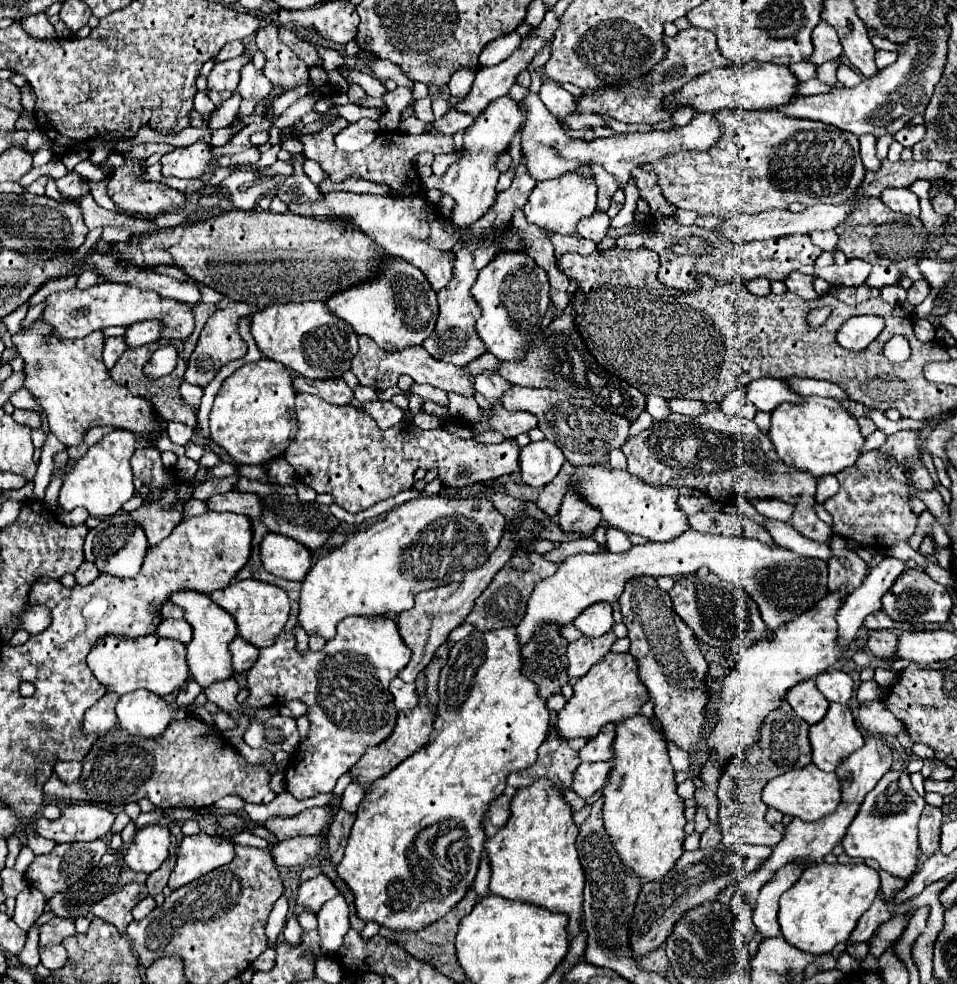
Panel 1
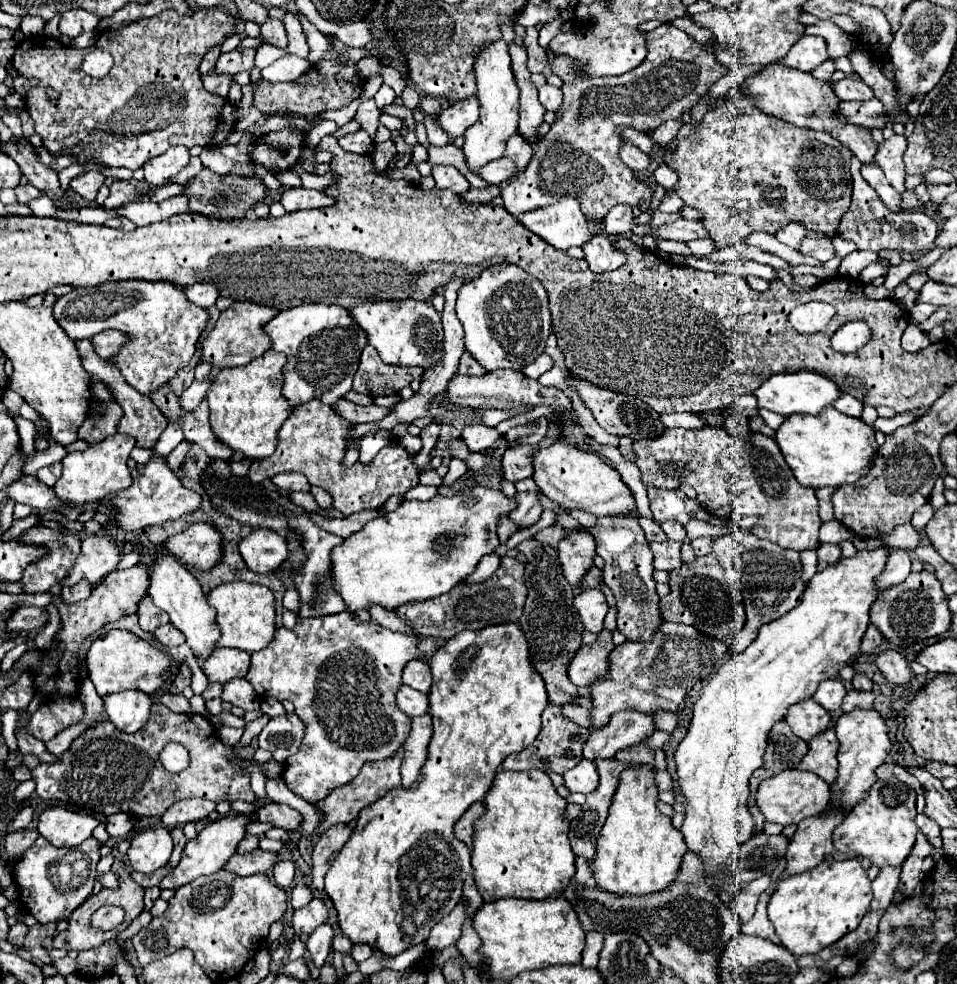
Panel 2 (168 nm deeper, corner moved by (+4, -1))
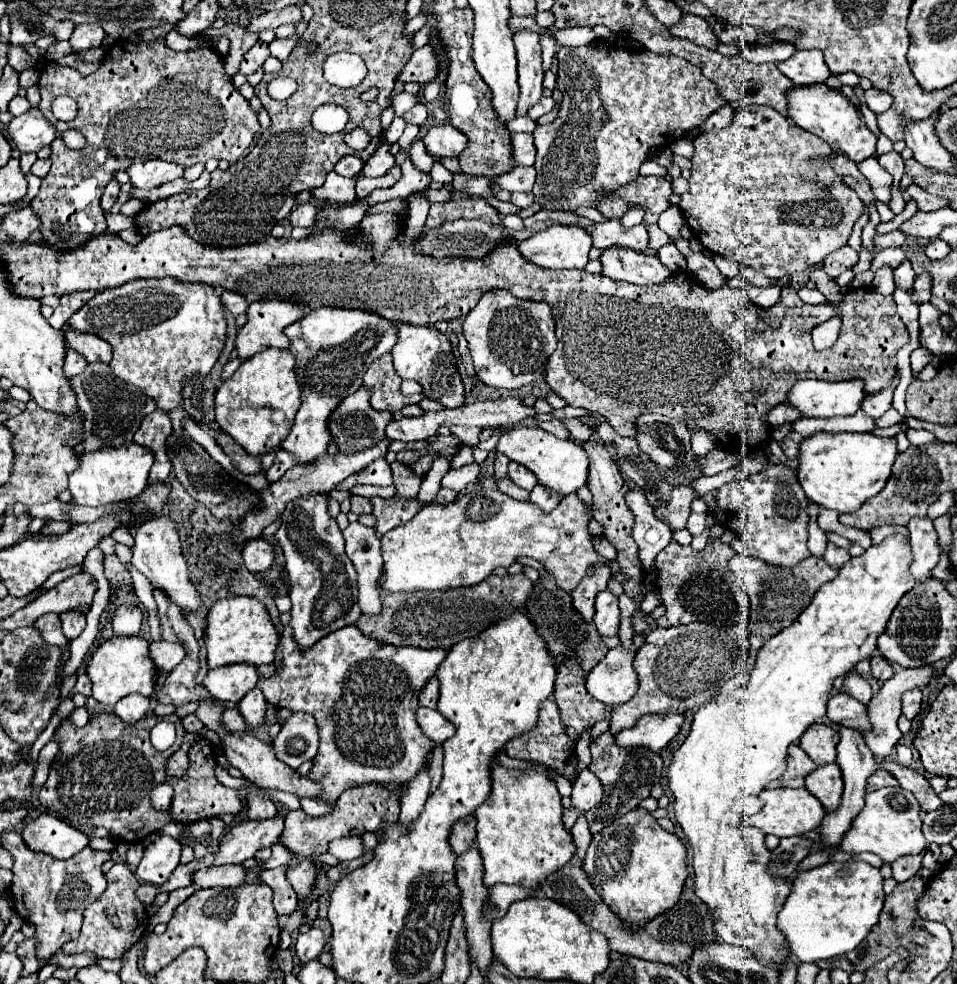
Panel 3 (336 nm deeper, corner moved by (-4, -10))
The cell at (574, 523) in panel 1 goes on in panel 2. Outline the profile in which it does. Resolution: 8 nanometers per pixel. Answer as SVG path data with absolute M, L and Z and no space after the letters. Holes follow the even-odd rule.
M584 528L568 532L560 540L558 558L560 558L560 564L562 564L564 576L572 586L580 584L580 578L584 576L584 570L588 570L588 566L592 566L594 554L596 554L594 538Z

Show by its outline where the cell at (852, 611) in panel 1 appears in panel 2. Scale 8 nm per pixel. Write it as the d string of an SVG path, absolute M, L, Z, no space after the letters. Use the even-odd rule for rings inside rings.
M894 552L890 554L880 578L876 578L876 586L878 590L886 590L890 586L902 584L906 580L906 576L910 574L910 556L904 552Z

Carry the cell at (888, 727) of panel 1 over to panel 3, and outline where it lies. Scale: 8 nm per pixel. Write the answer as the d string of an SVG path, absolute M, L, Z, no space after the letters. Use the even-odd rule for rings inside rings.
M850 671L846 677L844 677L844 685L840 691L846 691L850 697L858 699L860 703L868 703L870 697L872 697L872 689L870 689L870 683L860 677L856 671Z

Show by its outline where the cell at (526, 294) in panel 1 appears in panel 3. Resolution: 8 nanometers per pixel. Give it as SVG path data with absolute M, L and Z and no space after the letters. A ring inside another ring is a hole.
M490 291L488 295L484 295L484 299L480 299L480 303L464 319L464 337L468 341L468 349L478 379L486 385L500 389L520 389L530 385L538 375L546 371L548 357L556 349L554 319L548 303L530 303L524 299L516 299L506 291Z

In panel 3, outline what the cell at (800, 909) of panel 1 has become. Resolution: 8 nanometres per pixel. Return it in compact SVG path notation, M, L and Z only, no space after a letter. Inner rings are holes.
M852 859L832 861L798 873L784 909L778 913L778 927L786 935L792 955L802 963L814 963L856 949L878 923L884 903L882 881L880 869Z

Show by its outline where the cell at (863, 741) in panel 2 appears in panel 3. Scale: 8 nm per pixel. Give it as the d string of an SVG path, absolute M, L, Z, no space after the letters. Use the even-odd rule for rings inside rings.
M926 665L920 669L896 669L896 673L892 675L892 679L888 679L882 689L878 691L878 695L874 695L868 703L868 717L870 723L874 725L872 731L864 733L864 739L870 747L870 751L874 753L876 761L880 759L888 759L892 755L892 749L896 747L896 743L900 741L902 733L898 729L898 717L902 715L902 693L910 691L910 689L924 689L930 685L932 681L932 673L934 673L934 665Z

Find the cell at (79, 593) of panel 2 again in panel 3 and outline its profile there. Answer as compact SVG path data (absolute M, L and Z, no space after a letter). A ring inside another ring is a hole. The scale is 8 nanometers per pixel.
M72 611L72 615L64 615L64 619L62 619L62 633L68 641L72 641L82 633L84 625L86 625L86 617L76 615L76 611Z

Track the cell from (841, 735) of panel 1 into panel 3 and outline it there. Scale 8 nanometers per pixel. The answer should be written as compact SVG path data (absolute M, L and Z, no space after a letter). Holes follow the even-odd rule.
M836 763L826 765L826 767L818 767L806 779L806 789L822 803L826 813L836 811L836 807L840 805L842 787L844 787L842 775L840 775L840 769Z

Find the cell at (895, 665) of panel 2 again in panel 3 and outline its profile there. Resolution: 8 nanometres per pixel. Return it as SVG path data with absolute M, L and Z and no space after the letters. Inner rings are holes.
M908 691L908 695L904 695L904 699L902 699L902 715L906 719L914 719L920 711L920 703L922 703L922 693Z

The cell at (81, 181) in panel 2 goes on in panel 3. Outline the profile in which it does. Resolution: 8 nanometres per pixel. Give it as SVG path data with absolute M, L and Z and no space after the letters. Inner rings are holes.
M112 179L112 181L106 185L104 193L102 193L102 209L104 209L106 213L108 213L110 207L116 203L118 193L120 193L120 183L118 183L116 179Z

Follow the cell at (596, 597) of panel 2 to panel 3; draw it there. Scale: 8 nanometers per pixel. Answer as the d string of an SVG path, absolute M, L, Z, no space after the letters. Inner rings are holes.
M608 589L598 593L596 597L596 615L594 623L600 631L600 635L616 635L620 627L620 609L618 609L618 597L610 593Z

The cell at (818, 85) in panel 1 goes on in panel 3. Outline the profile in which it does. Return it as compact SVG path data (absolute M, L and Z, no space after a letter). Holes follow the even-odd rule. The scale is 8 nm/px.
M868 89L866 93L864 93L864 97L866 97L866 105L868 105L868 109L872 111L872 113L884 113L884 111L888 111L890 107L892 107L892 103L894 103L894 99L892 99L892 95L890 93L886 93L886 91L880 91L880 89Z

